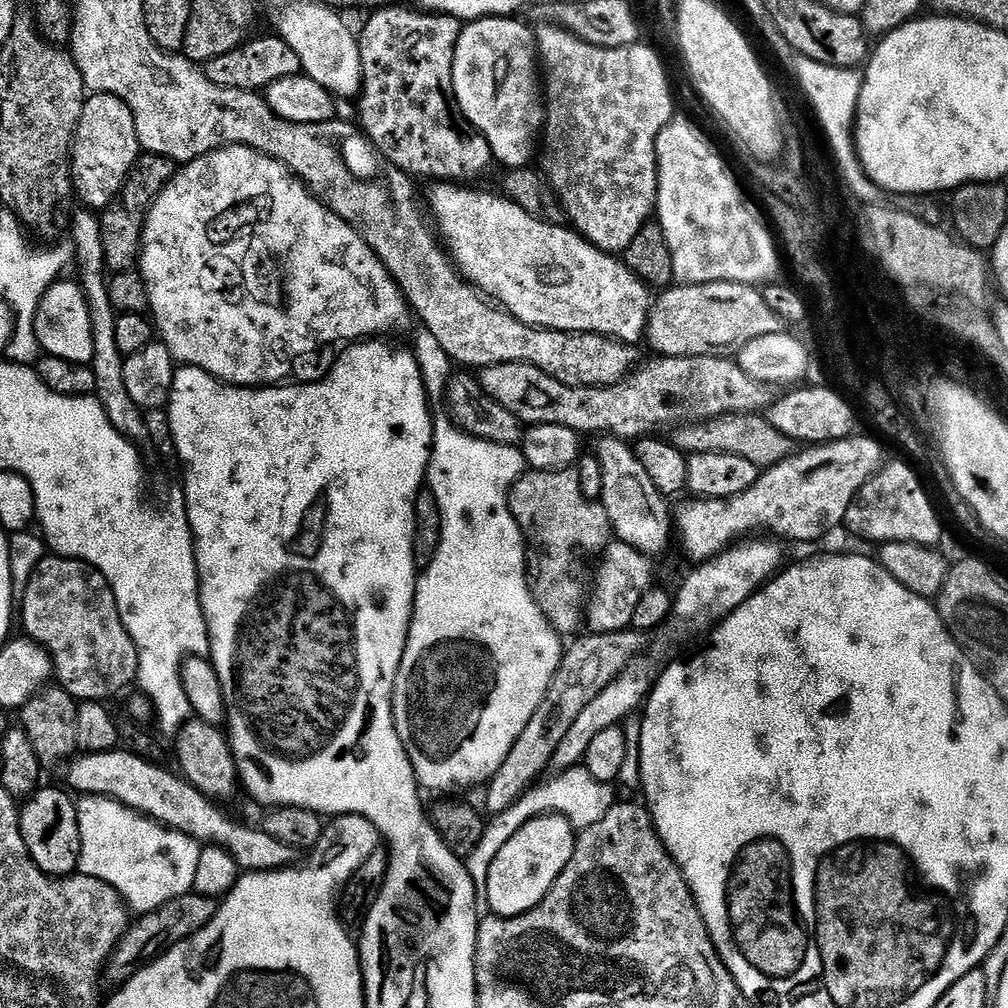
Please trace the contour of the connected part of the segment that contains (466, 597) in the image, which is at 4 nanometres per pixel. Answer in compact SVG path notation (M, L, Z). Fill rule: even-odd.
M437 419L433 429L432 454L428 463L426 482L430 486L436 504L440 507L440 545L428 564L428 569L419 573L416 581L416 603L412 605L412 623L408 625L408 645L404 647L404 657L400 669L395 676L395 686L392 690L392 712L395 715L395 728L399 738L405 743L412 768L416 772L417 783L425 790L442 790L453 783L458 786L487 783L501 768L511 748L522 734L524 727L532 720L544 696L559 670L562 655L561 633L553 628L544 612L536 604L532 589L528 586L528 570L526 567L526 534L511 519L509 496L511 487L526 470L523 451L515 445L491 443L467 435L447 419ZM482 518L492 518L492 528L496 532L504 532L500 540L487 540L482 536Z

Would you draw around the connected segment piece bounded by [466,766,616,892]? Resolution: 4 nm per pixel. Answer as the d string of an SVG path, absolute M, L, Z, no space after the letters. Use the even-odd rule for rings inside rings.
M577 766L567 769L563 773L564 779L560 784L556 780L541 781L528 788L515 803L506 810L495 813L486 823L483 835L474 852L466 858L466 867L471 874L472 881L476 884L477 891L482 892L488 884L490 866L498 851L518 832L518 830L539 815L554 813L568 817L575 829L583 830L590 825L601 821L616 802L614 788L596 780L587 767Z

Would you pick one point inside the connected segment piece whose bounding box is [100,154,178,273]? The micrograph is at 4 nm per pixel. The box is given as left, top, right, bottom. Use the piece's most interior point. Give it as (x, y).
(122, 223)

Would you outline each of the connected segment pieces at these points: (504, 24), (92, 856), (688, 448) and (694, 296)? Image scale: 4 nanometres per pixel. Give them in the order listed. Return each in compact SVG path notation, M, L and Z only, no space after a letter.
M489 16L482 20L474 20L463 25L460 37L457 40L456 49L453 50L453 78L452 87L456 95L456 103L462 113L463 119L480 135L486 138L490 146L495 163L505 164L505 169L527 168L533 162L532 155L537 155L538 141L542 136L542 129L546 119L545 93L542 91L542 72L538 67L538 36L535 31L531 32L524 24L519 24L516 18L505 18L503 16Z
M85 795L81 797L77 803L77 816L79 818L81 873L105 880L135 913L156 911L169 901L189 895L193 891L198 858L202 851L195 838L177 830L171 830L109 796Z
M733 412L727 416L719 416L713 420L706 420L702 424L685 424L671 429L670 442L678 451L685 454L734 454L738 458L746 458L754 462L761 470L767 470L781 464L786 457L797 451L795 440L780 433L768 418L760 414Z
M680 284L663 289L657 296L648 314L646 344L660 356L732 354L754 338L778 334L786 328L786 320L770 308L761 289L751 284Z

